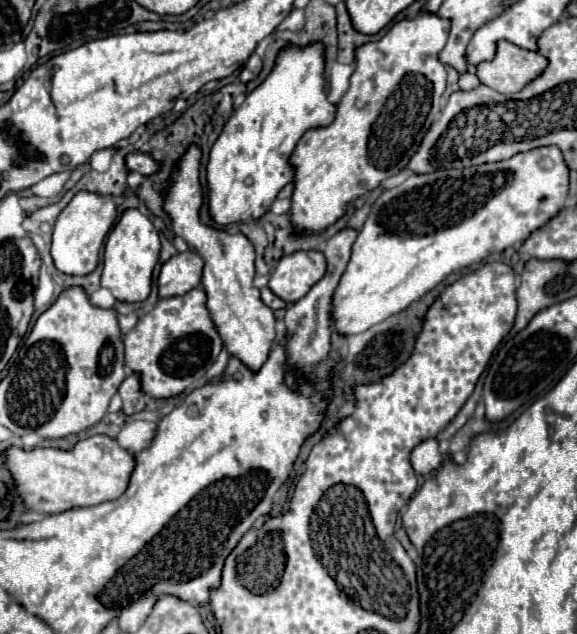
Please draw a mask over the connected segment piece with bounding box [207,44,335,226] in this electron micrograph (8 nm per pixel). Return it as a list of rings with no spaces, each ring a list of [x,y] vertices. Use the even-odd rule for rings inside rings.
[[[311,44],[311,48],[285,48],[279,52],[273,72],[247,94],[243,106],[233,112],[227,120],[221,136],[211,148],[207,164],[207,188],[209,188],[209,216],[219,226],[229,226],[237,222],[259,220],[263,216],[281,188],[293,180],[293,168],[289,166],[289,156],[293,154],[301,136],[311,128],[325,128],[335,118],[335,106],[329,104],[323,80],[323,48]]]

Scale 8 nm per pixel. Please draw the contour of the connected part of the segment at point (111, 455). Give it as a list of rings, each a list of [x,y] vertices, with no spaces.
[[[91,436],[85,440],[79,440],[73,450],[57,450],[57,448],[35,448],[35,450],[21,450],[21,448],[11,448],[7,450],[7,468],[15,478],[15,484],[27,504],[29,510],[33,512],[49,512],[49,514],[59,514],[67,512],[71,508],[85,508],[85,506],[95,506],[101,502],[109,502],[119,498],[131,480],[131,474],[135,470],[135,456],[121,448],[115,438],[109,436]]]

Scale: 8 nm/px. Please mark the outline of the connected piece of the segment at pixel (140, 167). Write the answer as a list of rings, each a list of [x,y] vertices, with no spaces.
[[[135,152],[135,154],[129,154],[129,156],[127,156],[127,168],[129,168],[129,170],[135,170],[135,172],[141,172],[141,174],[145,174],[145,176],[151,176],[151,174],[159,172],[159,162],[153,160],[153,158],[147,156],[147,154]]]

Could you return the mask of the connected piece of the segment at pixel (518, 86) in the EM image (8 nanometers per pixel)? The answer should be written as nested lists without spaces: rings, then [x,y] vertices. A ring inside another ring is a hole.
[[[501,40],[497,44],[495,60],[483,62],[477,66],[477,76],[481,84],[503,92],[519,92],[537,76],[547,70],[549,60],[539,52],[527,52],[523,48],[515,48],[515,44]]]

